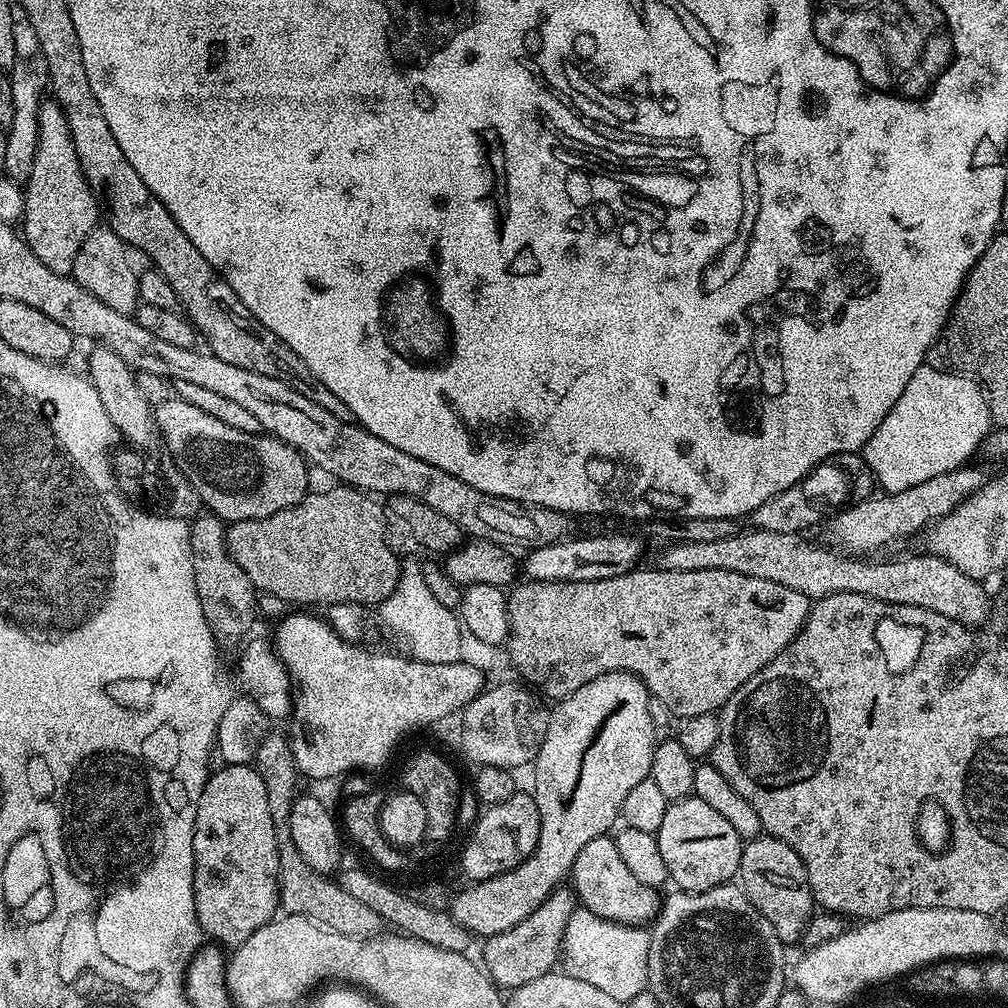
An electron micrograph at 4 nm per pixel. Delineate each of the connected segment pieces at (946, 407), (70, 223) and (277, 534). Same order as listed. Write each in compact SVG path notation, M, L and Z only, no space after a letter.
M931 366L919 368L914 378L906 382L902 398L894 402L894 410L884 416L882 426L874 430L862 449L875 483L885 493L901 492L926 482L926 478L965 467L993 431L992 411L983 390L968 377L947 371L939 372Z
M44 98L40 102L38 138L40 140L33 156L33 168L24 188L22 235L30 250L34 250L38 259L46 262L54 274L66 276L71 273L82 242L98 227L102 209L96 193L82 172L78 150L74 150L74 142L70 138L66 114L55 99Z
M332 487L336 488L328 488L325 492L309 491L297 504L278 510L278 514L253 520L233 520L227 525L224 541L230 558L246 570L246 578L250 578L253 588L281 602L289 600L296 604L292 606L334 603L377 606L392 594L400 576L401 557L395 556L388 545L388 532L384 529L386 512L384 508L380 509L381 501L359 488Z

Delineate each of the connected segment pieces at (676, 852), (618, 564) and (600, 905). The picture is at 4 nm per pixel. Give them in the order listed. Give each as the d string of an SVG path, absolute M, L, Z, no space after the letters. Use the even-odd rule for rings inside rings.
M691 795L669 803L662 826L655 832L658 850L668 871L668 880L682 892L701 892L729 883L739 873L742 841L738 830L717 814L702 798Z
M608 532L605 536L578 536L531 549L525 555L528 557L522 560L523 575L525 572L528 580L542 582L598 582L602 578L618 578L637 571L639 560L644 556L645 541L636 534L627 536L624 532Z
M611 835L599 836L594 838L594 842L586 842L586 846L582 846L578 858L574 858L570 884L577 901L583 907L588 908L595 916L612 920L615 924L647 925L655 921L662 903L661 893L655 887L643 885L630 874Z

